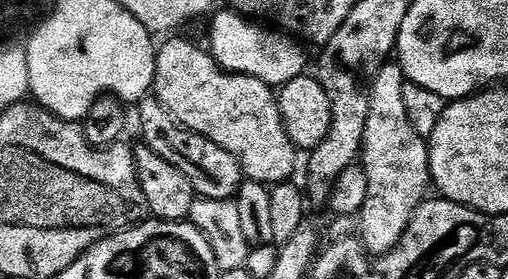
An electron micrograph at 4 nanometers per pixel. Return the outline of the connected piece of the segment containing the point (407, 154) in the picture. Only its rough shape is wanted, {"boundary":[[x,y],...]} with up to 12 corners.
{"boundary":[[405,70],[371,85],[359,238],[370,256],[403,237],[431,187],[429,145],[407,121]]}

